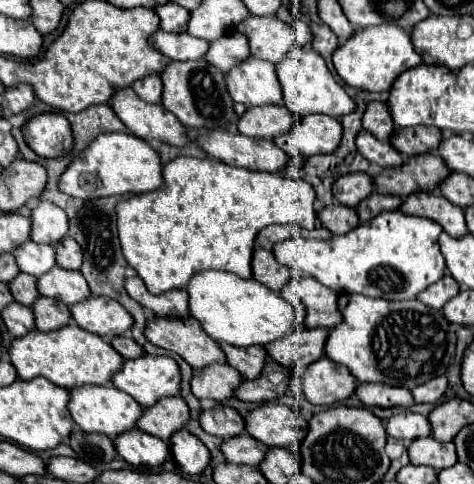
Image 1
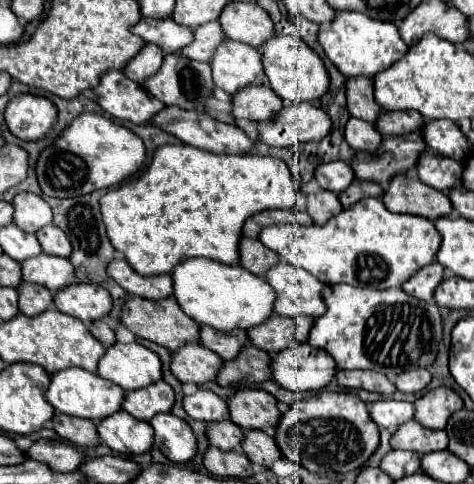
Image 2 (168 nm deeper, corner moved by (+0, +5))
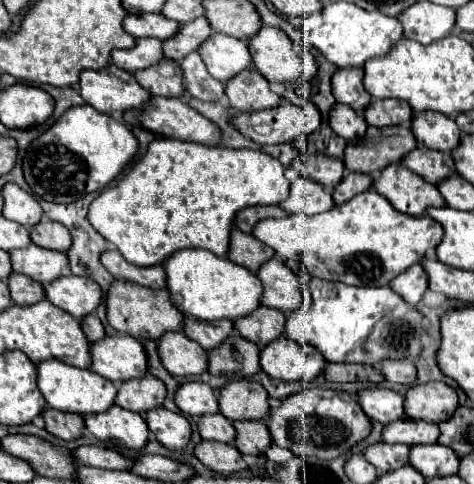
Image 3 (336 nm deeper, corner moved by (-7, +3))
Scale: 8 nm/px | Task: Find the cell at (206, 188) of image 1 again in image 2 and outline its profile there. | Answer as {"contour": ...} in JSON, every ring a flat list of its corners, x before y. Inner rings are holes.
{"contour":[[187,144,161,146,159,150,155,150,151,164,141,176,115,190,109,190,99,204,111,244,141,276,171,274,173,268,187,258,209,258,229,266,239,264,237,246,243,236,243,224,251,216,275,208,305,210,303,196,299,196,299,190,295,188,285,162,257,154,211,154]]}

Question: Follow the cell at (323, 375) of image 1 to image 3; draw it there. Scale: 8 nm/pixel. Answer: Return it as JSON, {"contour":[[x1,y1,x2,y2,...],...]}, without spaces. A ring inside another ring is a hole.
{"contour":[[280,336,262,348,260,366,272,378,292,382,314,380,322,374,326,360,320,356,316,348,296,344,292,338]]}

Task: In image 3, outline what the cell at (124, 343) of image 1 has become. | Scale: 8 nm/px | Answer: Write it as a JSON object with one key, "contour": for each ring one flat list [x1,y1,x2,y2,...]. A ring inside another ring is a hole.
{"contour":[[88,314,88,316,80,318,80,326,82,326,82,330,90,342,104,338,104,326,96,318,96,314]]}

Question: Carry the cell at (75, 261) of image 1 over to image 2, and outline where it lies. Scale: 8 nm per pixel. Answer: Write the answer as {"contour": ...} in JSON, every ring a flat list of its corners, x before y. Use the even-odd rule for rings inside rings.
{"contour":[[49,224,45,228,41,228,37,232,37,238,41,242,43,252,51,254,51,256,61,256,61,258,69,258,71,254,71,242,69,238,63,234,61,228,57,228,55,224]]}

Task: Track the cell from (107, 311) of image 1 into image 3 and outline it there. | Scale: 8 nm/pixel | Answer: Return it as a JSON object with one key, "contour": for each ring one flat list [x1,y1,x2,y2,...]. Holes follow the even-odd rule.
{"contour":[[60,276,44,286,44,294,54,306,78,320,94,312,102,300,100,286,82,276]]}

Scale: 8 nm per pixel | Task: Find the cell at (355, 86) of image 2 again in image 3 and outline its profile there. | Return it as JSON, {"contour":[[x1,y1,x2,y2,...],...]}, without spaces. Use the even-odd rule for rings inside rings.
{"contour":[[338,68,336,76,332,76,332,94,338,102,348,104,356,112,362,112,372,100,372,96,364,90,362,78,362,68]]}

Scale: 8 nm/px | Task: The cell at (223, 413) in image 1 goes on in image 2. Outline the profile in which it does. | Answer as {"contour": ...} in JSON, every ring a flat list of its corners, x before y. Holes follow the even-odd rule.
{"contour":[[197,390,193,396,185,396,183,408,191,418,207,422,207,424,229,420,227,400,219,398,211,390]]}

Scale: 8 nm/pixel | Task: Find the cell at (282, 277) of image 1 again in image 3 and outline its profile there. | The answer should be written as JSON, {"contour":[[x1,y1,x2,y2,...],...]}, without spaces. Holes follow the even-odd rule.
{"contour":[[232,228,228,244,228,260,248,268,250,272,256,272,260,264,264,264,272,256,274,256,272,248,256,240,252,234,244,234,238,228]]}

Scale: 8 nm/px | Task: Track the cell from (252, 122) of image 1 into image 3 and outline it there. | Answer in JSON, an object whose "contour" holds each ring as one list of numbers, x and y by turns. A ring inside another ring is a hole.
{"contour":[[256,70,240,72,224,84,224,92,230,100,230,106,240,112,254,112,264,108,274,108,280,104,280,96,268,88,268,80]]}

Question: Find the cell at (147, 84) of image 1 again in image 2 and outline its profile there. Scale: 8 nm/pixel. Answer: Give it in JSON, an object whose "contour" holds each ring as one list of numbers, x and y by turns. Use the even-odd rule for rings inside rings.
{"contour":[[145,44,145,48,129,62,129,66,123,68,125,76,133,82,145,84,147,78,151,78,163,64,163,50,155,44]]}

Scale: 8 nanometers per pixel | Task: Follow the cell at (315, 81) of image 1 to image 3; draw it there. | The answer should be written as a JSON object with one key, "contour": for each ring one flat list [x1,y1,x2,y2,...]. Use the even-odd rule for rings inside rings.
{"contour":[[262,26,260,32,248,40,248,50,254,68,266,80,294,82,300,78,316,76,314,58,302,58,296,54,290,38,280,28]]}

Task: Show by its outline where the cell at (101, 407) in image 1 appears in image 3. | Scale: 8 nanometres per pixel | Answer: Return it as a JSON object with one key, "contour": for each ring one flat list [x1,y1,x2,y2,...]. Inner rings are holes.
{"contour":[[44,360,36,364,36,384,48,406,62,412,74,412,74,414,106,412,114,404,116,390,118,390,110,380,98,376,96,372,76,368,60,360]]}

